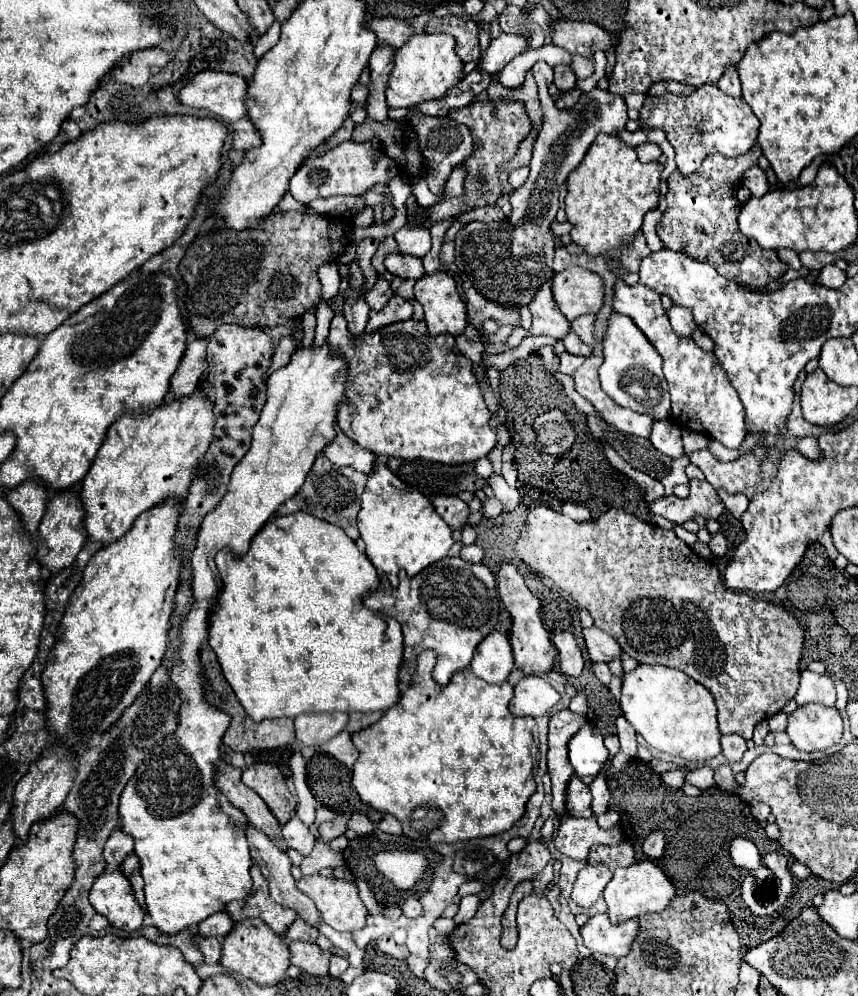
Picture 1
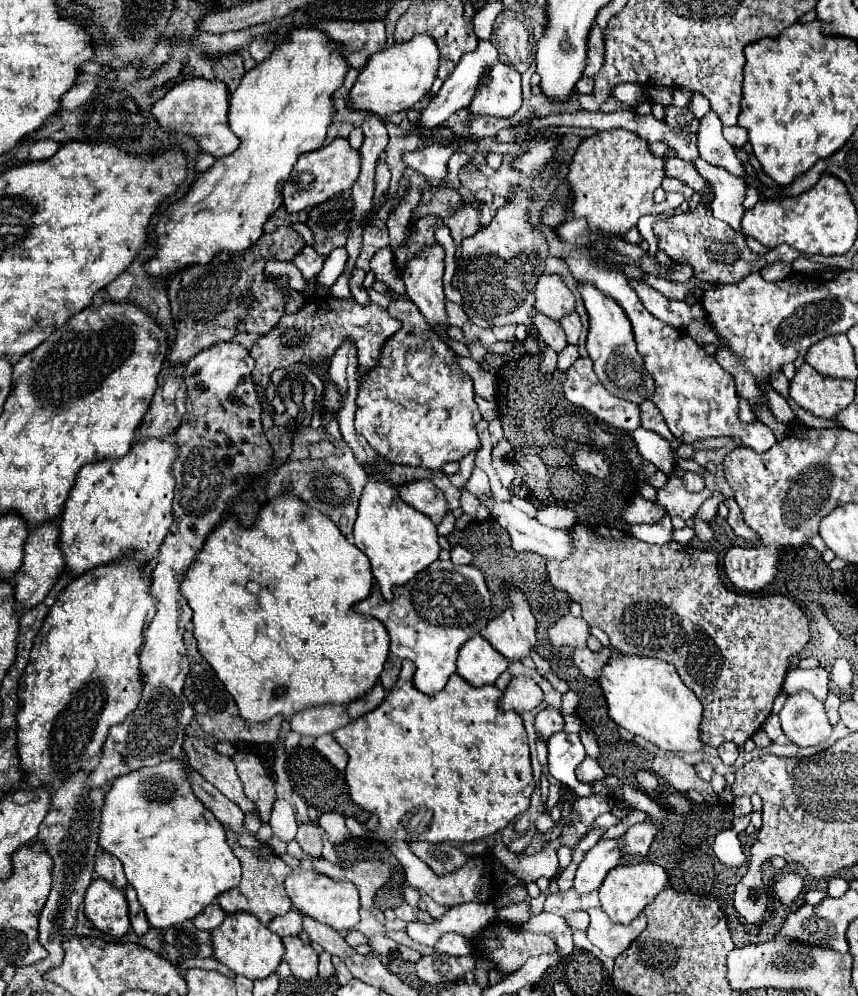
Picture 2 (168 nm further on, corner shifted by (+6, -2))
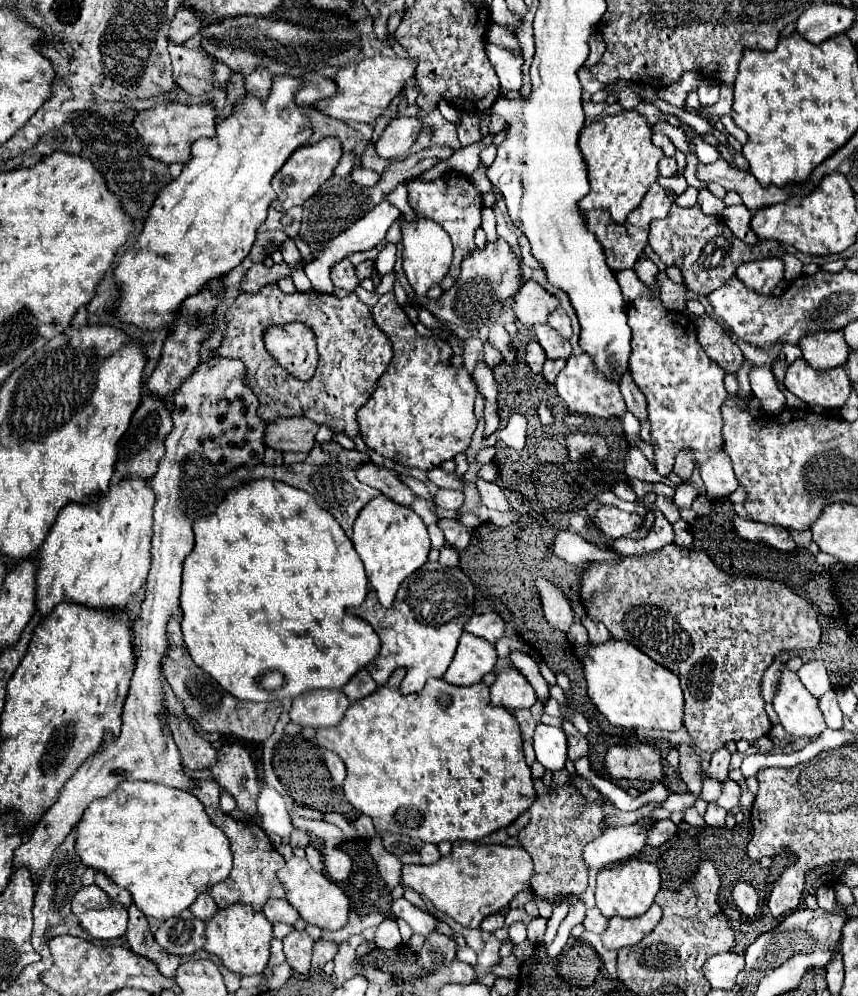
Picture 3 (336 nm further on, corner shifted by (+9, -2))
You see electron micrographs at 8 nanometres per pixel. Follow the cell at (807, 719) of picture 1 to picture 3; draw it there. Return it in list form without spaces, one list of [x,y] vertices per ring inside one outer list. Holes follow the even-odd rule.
[[[787,666],[781,670],[773,708],[781,720],[781,726],[791,736],[815,738],[827,728],[817,698],[801,684],[797,672]]]

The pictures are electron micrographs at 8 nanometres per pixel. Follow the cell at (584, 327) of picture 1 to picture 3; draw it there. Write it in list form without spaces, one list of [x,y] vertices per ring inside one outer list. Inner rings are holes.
[[[557,306],[557,308],[549,314],[547,324],[549,324],[551,328],[555,328],[563,338],[569,338],[569,336],[571,336],[571,322],[569,322],[569,318],[567,318],[567,314],[565,314],[565,310],[563,310],[561,306]]]

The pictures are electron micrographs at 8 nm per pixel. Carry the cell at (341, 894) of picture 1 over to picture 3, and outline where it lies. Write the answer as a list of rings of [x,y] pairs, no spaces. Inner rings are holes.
[[[289,858],[285,866],[277,872],[277,878],[285,890],[285,900],[299,912],[299,916],[321,930],[337,931],[347,924],[349,918],[349,898],[341,886],[331,882],[323,872],[315,872],[305,858]]]

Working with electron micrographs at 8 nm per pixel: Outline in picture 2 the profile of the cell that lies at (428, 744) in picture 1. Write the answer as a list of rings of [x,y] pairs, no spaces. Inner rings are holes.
[[[404,660],[396,686],[378,710],[334,732],[336,742],[350,756],[346,782],[352,800],[378,816],[380,828],[374,836],[384,842],[416,838],[424,842],[470,842],[506,828],[510,820],[528,810],[534,792],[530,748],[520,714],[498,708],[502,690],[496,686],[474,688],[458,674],[452,674],[446,688],[436,696],[418,692],[412,684],[414,670],[414,662]]]

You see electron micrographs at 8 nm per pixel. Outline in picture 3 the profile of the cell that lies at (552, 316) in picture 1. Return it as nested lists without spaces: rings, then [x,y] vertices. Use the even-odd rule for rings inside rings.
[[[547,324],[535,326],[535,334],[537,334],[537,340],[539,340],[541,348],[545,350],[547,358],[551,358],[551,360],[559,360],[559,358],[567,360],[571,356],[569,340],[555,334],[555,330],[551,330]]]

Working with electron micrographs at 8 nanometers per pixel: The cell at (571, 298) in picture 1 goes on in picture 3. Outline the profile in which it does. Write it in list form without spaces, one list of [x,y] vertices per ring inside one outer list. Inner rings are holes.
[[[527,280],[519,292],[513,296],[513,314],[515,318],[525,326],[545,324],[547,314],[555,310],[559,300],[551,296],[547,290],[543,290],[535,280]]]

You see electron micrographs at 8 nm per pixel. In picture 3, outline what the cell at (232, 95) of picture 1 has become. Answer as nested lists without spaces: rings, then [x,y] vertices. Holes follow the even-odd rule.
[[[211,102],[207,104],[155,104],[149,110],[143,110],[135,116],[131,126],[137,130],[137,136],[153,160],[163,164],[173,162],[189,162],[191,158],[191,144],[197,138],[211,138],[215,136],[215,108]]]

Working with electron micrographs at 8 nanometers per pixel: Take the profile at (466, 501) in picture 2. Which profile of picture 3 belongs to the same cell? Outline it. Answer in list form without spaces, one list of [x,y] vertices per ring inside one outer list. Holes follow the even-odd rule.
[[[439,490],[433,496],[433,502],[437,508],[445,510],[459,510],[463,506],[463,494],[459,490]]]

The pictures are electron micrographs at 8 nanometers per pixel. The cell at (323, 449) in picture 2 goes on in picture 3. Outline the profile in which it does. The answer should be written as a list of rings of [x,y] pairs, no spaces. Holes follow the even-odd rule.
[[[277,418],[267,422],[263,442],[281,452],[309,452],[319,426],[309,418]]]

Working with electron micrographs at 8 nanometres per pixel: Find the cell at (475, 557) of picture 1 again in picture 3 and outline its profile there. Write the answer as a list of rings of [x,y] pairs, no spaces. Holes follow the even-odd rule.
[[[443,546],[443,548],[441,548],[439,562],[441,562],[443,566],[457,566],[457,564],[459,564],[459,554],[457,554],[451,546]]]

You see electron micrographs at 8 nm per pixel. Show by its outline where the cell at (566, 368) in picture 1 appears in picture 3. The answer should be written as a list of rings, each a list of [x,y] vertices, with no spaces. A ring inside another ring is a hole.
[[[529,340],[527,342],[527,356],[525,356],[525,362],[529,364],[529,368],[539,374],[541,368],[543,368],[543,362],[545,362],[545,354],[543,354],[543,348],[539,346],[537,340]]]

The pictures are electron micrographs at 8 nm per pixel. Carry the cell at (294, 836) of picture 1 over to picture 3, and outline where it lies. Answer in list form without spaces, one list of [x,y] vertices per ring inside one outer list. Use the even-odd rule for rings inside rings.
[[[263,786],[257,796],[257,812],[261,816],[261,826],[267,834],[289,836],[293,832],[291,816],[285,808],[283,796],[269,786]]]

